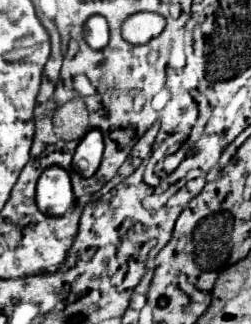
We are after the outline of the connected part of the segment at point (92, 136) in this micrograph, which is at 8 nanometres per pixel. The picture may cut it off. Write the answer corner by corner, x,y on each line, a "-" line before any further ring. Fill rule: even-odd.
91,129
77,145
73,155
73,171
81,177
93,177
103,157
103,135
99,129

